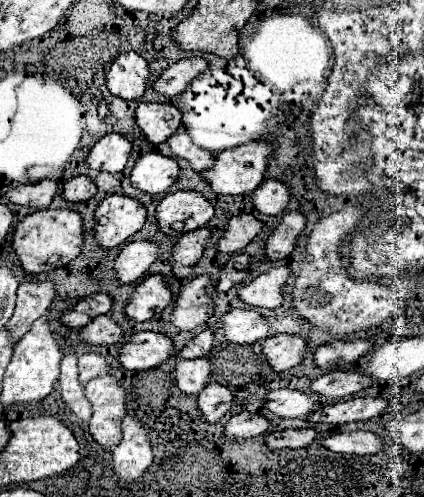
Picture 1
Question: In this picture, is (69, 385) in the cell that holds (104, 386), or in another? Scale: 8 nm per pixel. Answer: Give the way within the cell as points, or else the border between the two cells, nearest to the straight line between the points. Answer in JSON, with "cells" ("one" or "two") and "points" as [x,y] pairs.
{"cells":"two","points":[[83,385],[85,397],[90,401],[92,407],[92,417],[90,418],[90,421],[87,423]]}

